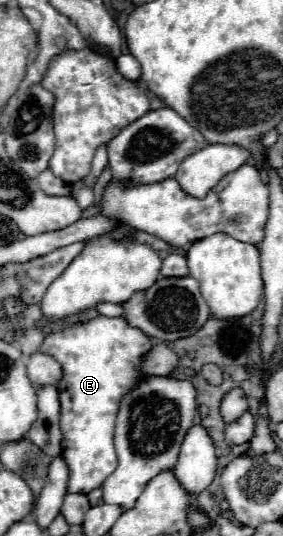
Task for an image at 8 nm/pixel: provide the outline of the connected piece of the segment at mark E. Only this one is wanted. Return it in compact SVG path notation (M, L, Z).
M102 315L52 331L44 337L40 353L54 357L64 369L56 387L60 395L62 457L66 457L70 465L70 493L90 493L116 469L112 441L116 413L122 397L146 379L142 373L142 359L152 345L154 341L150 341L150 337L126 325L122 317L110 319Z

